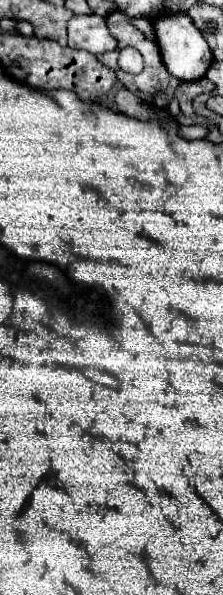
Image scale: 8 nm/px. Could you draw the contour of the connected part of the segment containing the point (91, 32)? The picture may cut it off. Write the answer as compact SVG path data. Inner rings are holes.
M73 16L69 20L69 46L75 50L87 50L91 54L103 54L117 48L117 40L107 32L105 18Z

